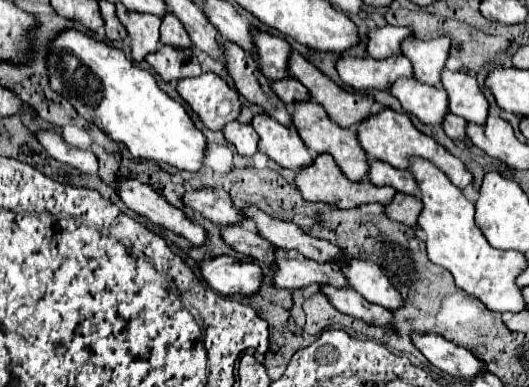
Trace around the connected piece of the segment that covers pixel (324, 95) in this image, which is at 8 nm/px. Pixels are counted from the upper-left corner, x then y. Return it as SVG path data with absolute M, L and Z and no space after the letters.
M291 51L287 71L291 71L291 75L307 87L307 91L311 91L311 99L321 103L323 109L327 111L327 117L339 123L341 127L357 125L371 113L371 107L375 103L371 95L367 93L359 95L341 89L297 51Z

